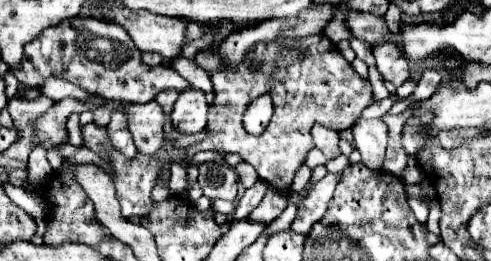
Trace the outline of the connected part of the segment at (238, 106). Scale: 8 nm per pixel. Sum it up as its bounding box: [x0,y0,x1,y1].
[186,34,374,194]

